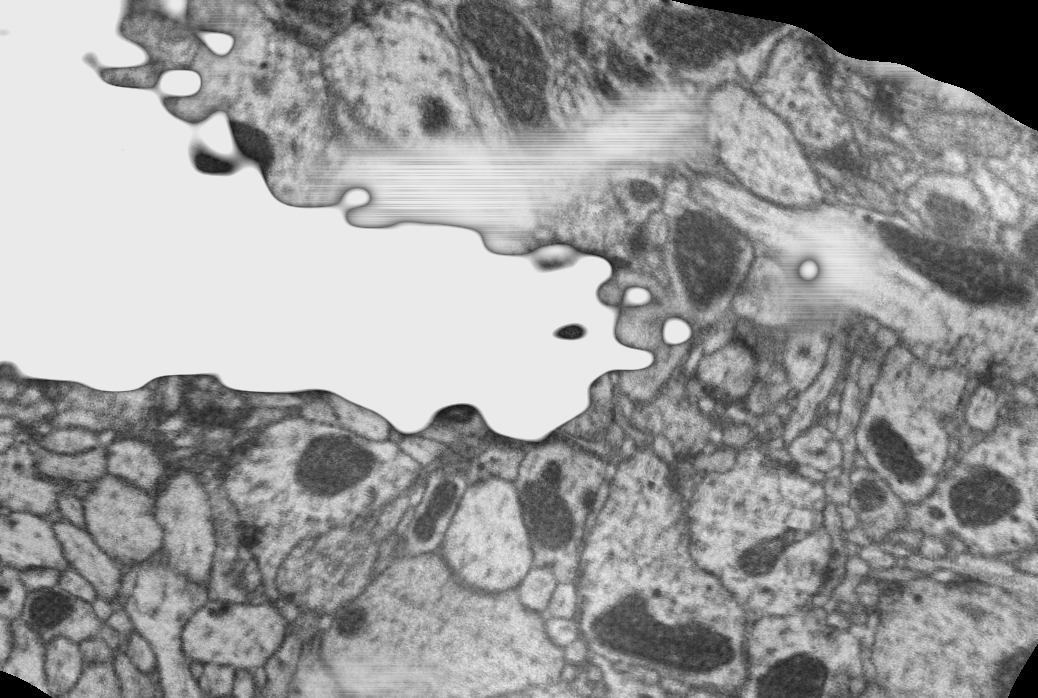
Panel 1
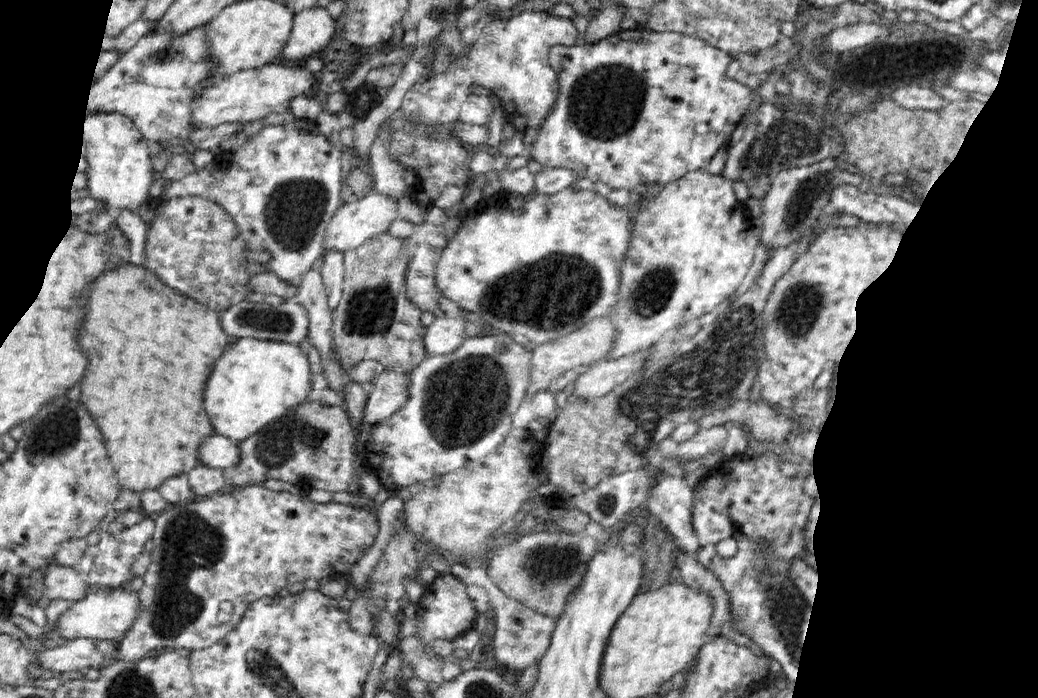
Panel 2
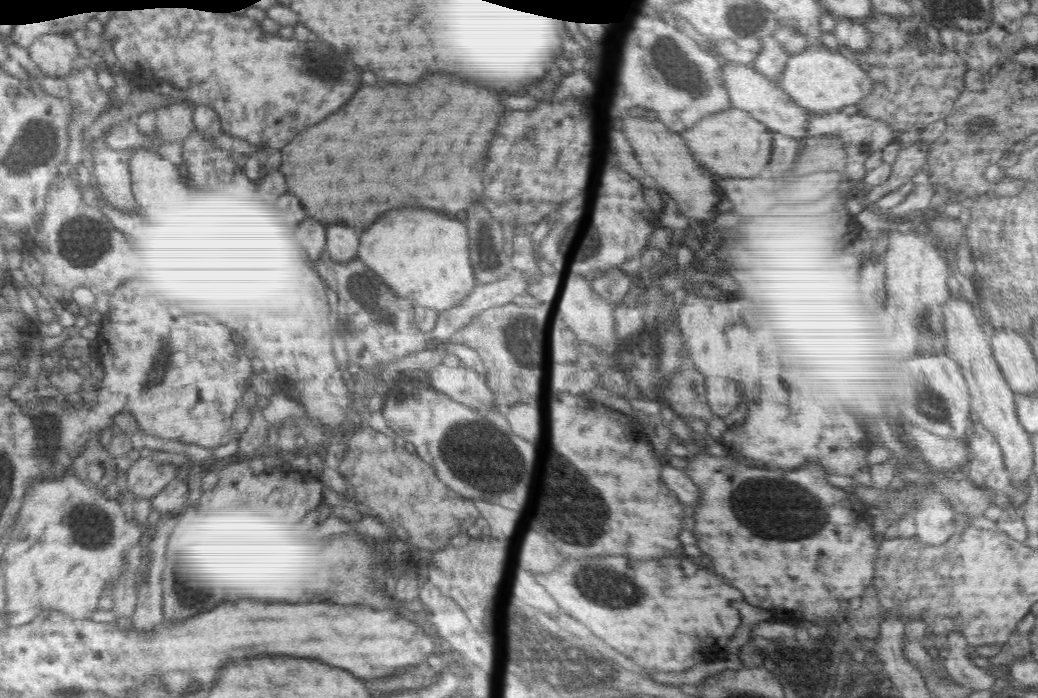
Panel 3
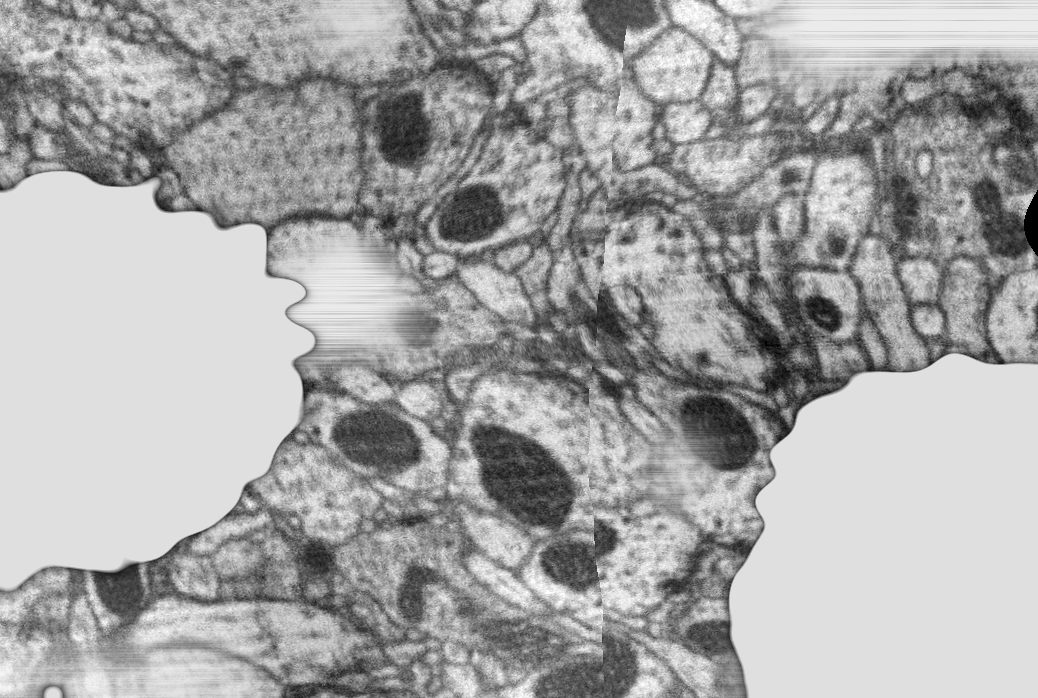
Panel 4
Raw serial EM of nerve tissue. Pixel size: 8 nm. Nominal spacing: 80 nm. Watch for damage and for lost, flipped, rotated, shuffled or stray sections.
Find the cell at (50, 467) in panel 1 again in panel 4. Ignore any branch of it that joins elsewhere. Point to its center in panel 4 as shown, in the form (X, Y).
(757, 64)

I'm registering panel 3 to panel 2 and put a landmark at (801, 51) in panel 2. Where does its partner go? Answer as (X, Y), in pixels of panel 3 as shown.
(893, 663)

